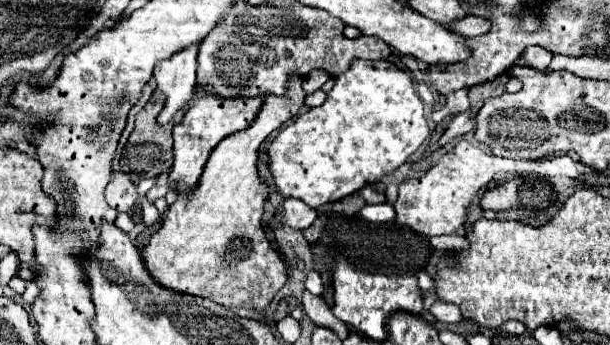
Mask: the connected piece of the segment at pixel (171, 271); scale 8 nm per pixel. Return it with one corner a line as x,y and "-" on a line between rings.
291,74
285,96
265,94
261,110
251,122
251,126
223,138
219,146
215,146
215,150
211,152
211,158
207,160
197,186
191,188
187,196
179,194
179,198
169,206
169,212
161,228
151,236
149,244
143,248
145,266
161,286
167,286
171,290
181,290
193,296
203,296
227,308
243,306
243,308
265,310
271,304
279,288
287,282
287,272
285,272
283,260
265,238
265,232
261,226
263,204
267,200
269,190
267,190
267,184
261,180
259,168
257,168
259,148
273,130
281,128
287,120
299,114
303,100
305,100
305,92
301,88
301,76

